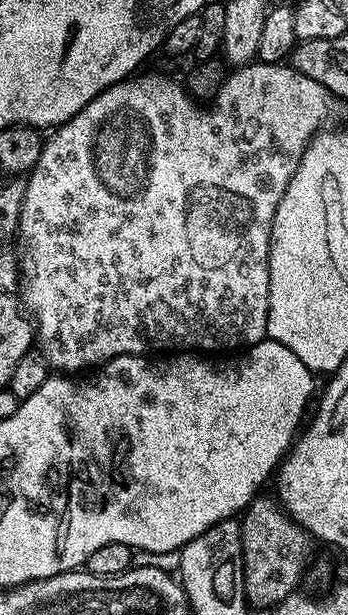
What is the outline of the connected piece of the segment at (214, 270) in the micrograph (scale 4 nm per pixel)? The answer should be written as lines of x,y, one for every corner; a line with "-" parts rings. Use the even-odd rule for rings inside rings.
253,61
249,66
241,66
235,69
225,79
219,92
212,101
214,110
201,110
203,108
191,97
187,87
177,82
174,78
165,78
162,74
146,74
143,78
130,76
124,82
117,82
115,86
109,86
104,92
100,92
89,104
76,116
72,116
67,122
62,123
53,131
51,138
47,137
42,143
42,151
38,161
34,163
34,169
29,171
22,205
22,220
18,223
18,234
22,238
22,246
26,251
20,254
20,297
25,309
32,315
32,321
36,327
36,346
50,368
58,372
74,372
70,370
86,370
89,366
101,367
111,362
116,356
125,354
153,355
155,352
210,352
206,350
234,350
249,348
263,341
267,337
266,325
268,324
268,312
270,311
270,233
272,232
272,220
278,215
280,200
286,197
286,189
304,156
306,149
310,147
310,141
314,135
323,129
322,121
330,114
330,102
332,95
329,90
312,80
306,74
294,69
289,64
275,64
272,62

